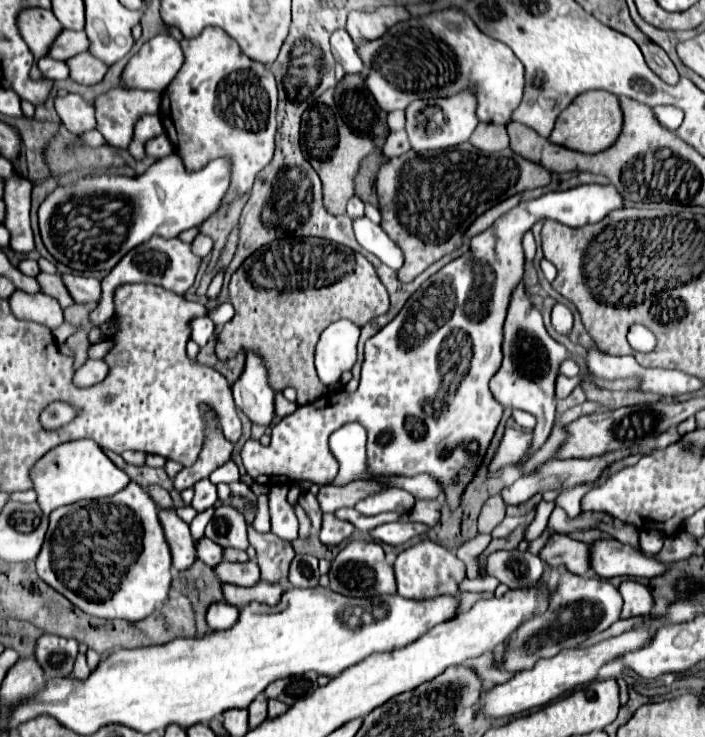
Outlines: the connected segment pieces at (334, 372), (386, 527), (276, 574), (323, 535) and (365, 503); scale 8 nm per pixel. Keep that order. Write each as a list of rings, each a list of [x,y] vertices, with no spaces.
[[[337,320],[325,328],[319,338],[315,364],[325,386],[337,382],[345,370],[351,370],[357,360],[359,326],[351,320]]]
[[[397,520],[397,522],[381,524],[381,526],[373,528],[369,534],[379,542],[397,546],[397,544],[405,544],[413,536],[421,536],[425,530],[427,530],[425,524],[417,524],[417,522],[409,522],[409,520]]]
[[[255,508],[245,516],[248,526],[248,540],[251,546],[257,550],[257,564],[261,568],[261,580],[273,584],[287,584],[289,566],[295,556],[289,542],[281,540],[272,532],[259,534],[251,528],[251,520],[255,516]]]
[[[325,514],[323,526],[321,526],[321,532],[319,532],[319,540],[327,546],[335,546],[335,544],[341,544],[343,540],[347,540],[353,534],[353,530],[355,530],[353,524],[339,520],[333,514]]]
[[[387,488],[379,494],[373,494],[365,500],[361,500],[355,508],[365,514],[365,516],[373,516],[373,514],[381,514],[381,512],[397,512],[397,514],[409,514],[409,510],[415,506],[415,498],[401,490],[401,488]]]

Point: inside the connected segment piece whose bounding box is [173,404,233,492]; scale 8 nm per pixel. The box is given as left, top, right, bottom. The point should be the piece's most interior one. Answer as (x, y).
(216, 451)

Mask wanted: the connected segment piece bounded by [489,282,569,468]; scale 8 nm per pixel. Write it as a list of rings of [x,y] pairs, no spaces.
[[[521,282],[513,292],[511,306],[509,306],[507,320],[505,320],[503,364],[497,370],[497,374],[491,378],[491,384],[489,384],[493,398],[501,406],[525,410],[537,418],[537,438],[533,438],[533,442],[527,450],[527,456],[523,456],[517,464],[513,464],[513,468],[523,466],[535,454],[535,450],[543,446],[543,442],[547,440],[547,436],[551,432],[553,418],[555,418],[555,378],[559,372],[559,364],[567,358],[569,358],[567,350],[547,334],[547,330],[543,326],[543,318],[531,306],[529,298],[525,296],[523,282]]]

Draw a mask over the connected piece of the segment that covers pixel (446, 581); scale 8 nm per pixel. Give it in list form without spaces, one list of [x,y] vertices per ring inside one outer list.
[[[421,540],[411,548],[405,548],[395,560],[395,576],[397,576],[397,594],[409,600],[429,600],[437,596],[455,596],[459,592],[459,582],[465,580],[465,564],[459,558],[435,544],[431,540]]]

